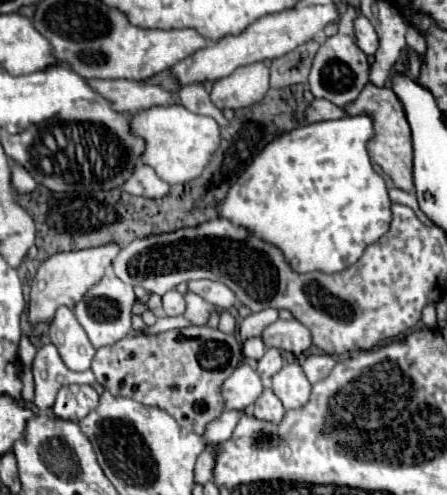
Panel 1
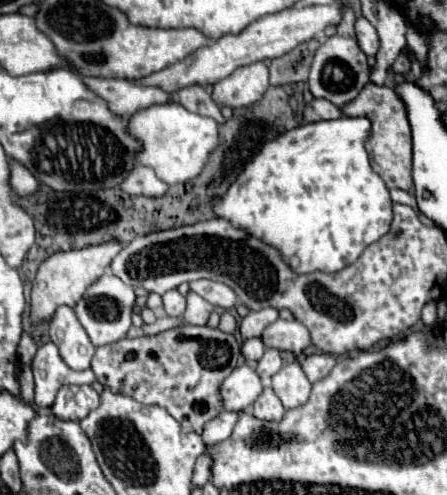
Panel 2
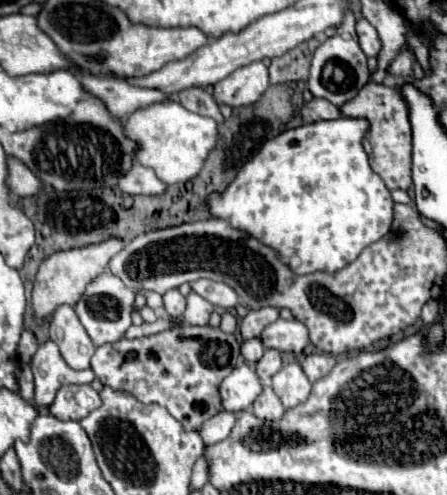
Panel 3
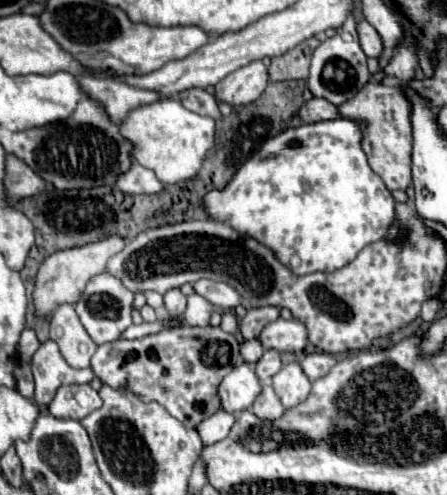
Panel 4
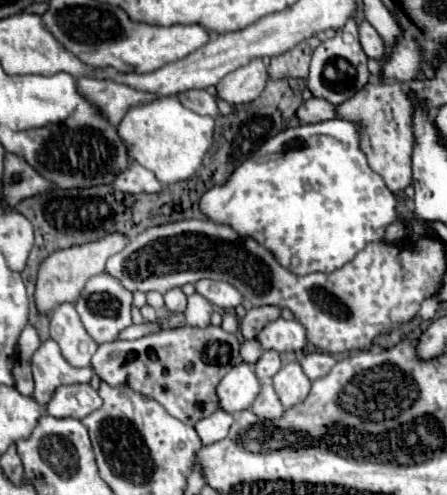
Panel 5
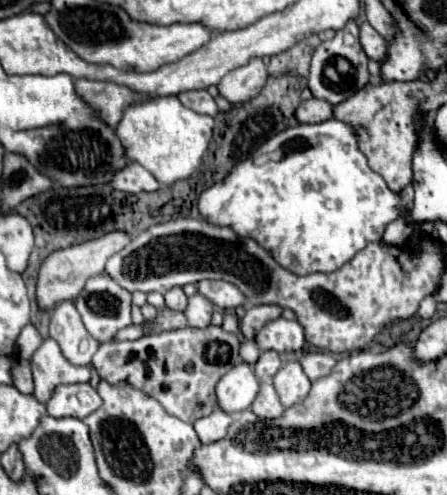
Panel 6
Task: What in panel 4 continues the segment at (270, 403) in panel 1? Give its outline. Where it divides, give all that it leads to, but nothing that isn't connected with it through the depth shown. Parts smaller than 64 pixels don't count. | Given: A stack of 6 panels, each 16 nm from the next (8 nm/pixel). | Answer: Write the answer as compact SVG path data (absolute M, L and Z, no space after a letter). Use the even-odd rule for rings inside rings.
M264 386L260 396L256 398L252 412L256 416L260 416L262 420L278 420L284 414L284 406L280 402L280 398L274 394L272 386Z

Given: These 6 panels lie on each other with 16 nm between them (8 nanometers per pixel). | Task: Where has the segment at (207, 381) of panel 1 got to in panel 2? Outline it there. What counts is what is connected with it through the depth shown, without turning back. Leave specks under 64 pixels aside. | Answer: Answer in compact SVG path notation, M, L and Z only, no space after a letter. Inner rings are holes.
M184 326L160 332L156 336L140 336L140 338L122 338L116 344L100 346L92 358L92 372L96 374L96 380L124 396L132 396L134 400L140 400L142 404L156 404L168 410L172 418L180 422L180 426L188 432L202 434L206 422L216 418L220 412L224 412L224 402L220 396L220 384L224 378L232 374L232 370L240 364L240 344L232 334L224 334L218 328L210 326Z

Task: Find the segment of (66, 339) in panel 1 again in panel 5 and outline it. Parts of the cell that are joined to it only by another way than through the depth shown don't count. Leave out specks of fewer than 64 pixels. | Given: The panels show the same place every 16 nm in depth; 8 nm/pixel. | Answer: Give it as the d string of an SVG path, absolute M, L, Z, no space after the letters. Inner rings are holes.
M60 304L50 318L50 338L60 346L62 356L76 368L88 368L98 344L88 336L72 304Z

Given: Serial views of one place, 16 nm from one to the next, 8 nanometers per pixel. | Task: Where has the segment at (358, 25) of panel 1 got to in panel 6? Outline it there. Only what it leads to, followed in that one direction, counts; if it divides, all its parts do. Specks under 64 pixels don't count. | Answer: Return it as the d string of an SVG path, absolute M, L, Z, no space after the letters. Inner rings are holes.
M368 22L360 24L360 44L362 44L368 58L372 58L376 62L384 60L384 56L386 56L386 40Z

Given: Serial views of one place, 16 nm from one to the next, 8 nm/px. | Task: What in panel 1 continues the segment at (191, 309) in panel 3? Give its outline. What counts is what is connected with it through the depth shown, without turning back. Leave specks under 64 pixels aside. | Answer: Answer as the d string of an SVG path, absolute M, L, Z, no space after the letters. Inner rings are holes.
M186 292L186 312L184 312L184 316L192 322L192 324L206 324L208 322L208 316L210 316L210 312L214 310L214 306L212 304L208 304L204 298L200 298L198 294L194 294L194 292Z

